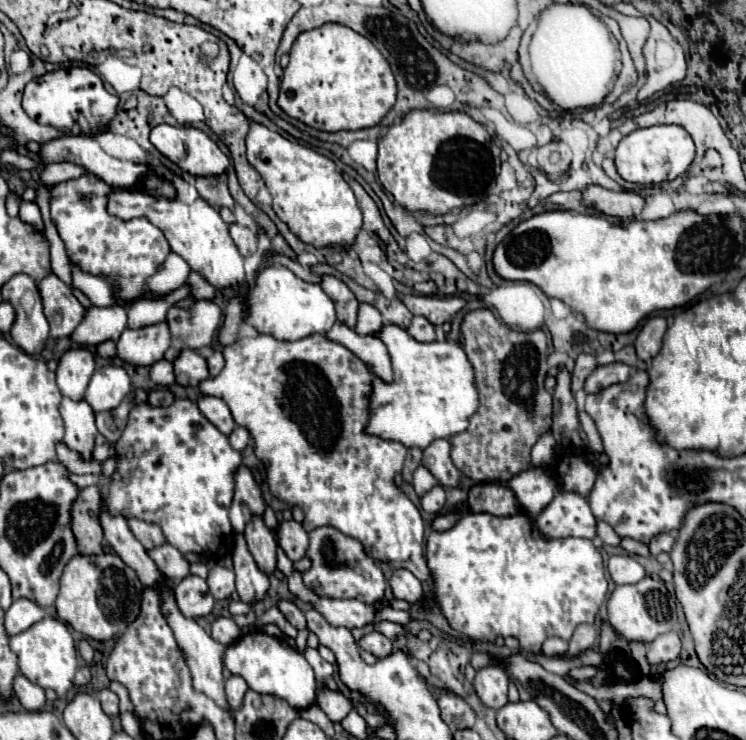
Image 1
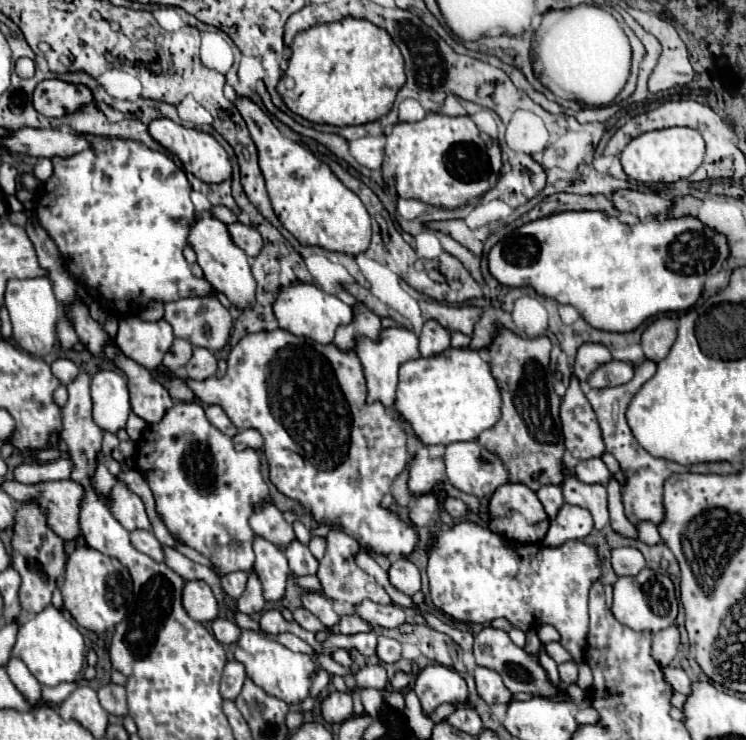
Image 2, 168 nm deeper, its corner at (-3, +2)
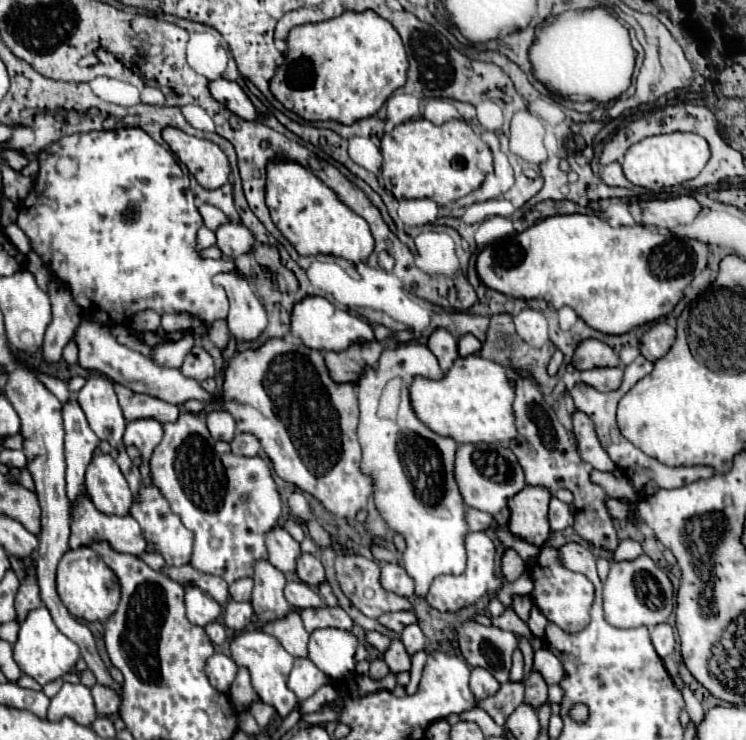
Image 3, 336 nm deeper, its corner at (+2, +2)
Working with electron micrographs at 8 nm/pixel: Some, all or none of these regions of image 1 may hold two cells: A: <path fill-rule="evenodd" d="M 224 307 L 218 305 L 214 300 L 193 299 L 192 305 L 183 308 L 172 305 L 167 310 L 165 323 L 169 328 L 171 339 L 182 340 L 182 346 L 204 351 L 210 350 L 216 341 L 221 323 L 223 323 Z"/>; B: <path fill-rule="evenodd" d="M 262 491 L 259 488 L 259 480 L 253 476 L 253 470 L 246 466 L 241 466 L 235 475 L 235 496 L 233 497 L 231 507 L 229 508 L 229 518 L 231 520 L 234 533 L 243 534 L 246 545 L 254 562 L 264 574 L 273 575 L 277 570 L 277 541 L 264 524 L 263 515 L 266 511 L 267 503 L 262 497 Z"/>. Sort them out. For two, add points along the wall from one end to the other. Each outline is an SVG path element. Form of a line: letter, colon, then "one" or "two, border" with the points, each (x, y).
A: one
B: two, border (262, 517), (255, 515), (245, 525), (243, 533)

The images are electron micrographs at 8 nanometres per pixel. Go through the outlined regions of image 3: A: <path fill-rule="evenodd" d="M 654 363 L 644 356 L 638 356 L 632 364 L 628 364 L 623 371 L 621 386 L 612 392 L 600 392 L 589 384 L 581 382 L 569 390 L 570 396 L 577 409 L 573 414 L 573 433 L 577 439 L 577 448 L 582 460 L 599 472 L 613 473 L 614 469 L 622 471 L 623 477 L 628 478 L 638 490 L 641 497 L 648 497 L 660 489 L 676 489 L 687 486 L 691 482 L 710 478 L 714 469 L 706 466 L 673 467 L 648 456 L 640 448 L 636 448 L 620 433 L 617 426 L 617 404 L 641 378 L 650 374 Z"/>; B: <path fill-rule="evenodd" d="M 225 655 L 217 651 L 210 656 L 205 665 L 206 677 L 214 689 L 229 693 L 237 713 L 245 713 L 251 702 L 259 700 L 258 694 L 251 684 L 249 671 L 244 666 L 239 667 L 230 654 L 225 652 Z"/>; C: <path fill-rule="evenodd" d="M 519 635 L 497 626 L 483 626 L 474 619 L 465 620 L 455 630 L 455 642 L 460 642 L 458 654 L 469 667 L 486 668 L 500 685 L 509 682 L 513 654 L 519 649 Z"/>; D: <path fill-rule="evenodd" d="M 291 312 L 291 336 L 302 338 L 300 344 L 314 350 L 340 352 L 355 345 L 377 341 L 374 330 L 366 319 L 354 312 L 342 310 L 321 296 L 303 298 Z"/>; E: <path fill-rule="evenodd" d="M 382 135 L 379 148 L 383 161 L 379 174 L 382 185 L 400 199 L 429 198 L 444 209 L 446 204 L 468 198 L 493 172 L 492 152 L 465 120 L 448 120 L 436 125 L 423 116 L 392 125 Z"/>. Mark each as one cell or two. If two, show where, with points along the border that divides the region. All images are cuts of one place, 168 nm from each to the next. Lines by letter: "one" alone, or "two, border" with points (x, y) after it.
A: two, border (577, 411), (581, 411), (591, 421), (601, 447), (617, 468)
B: two, border (239, 667), (229, 685), (229, 692)
C: one
D: one
E: one

